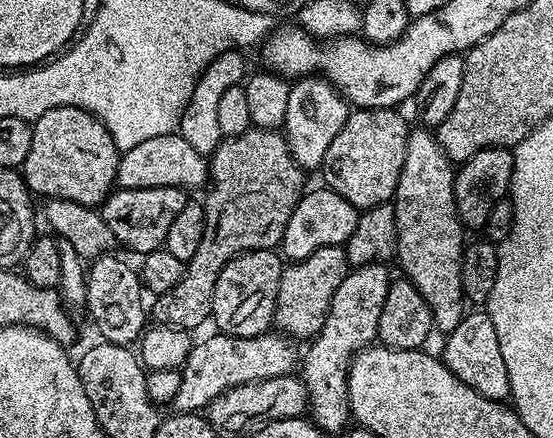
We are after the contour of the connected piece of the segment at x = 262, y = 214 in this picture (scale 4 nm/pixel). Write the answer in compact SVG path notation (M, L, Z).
M252 128L248 132L244 132L235 138L227 138L214 149L214 153L208 158L208 189L205 191L204 197L204 236L200 239L200 244L196 248L196 256L192 256L192 260L186 263L186 271L180 280L180 284L176 284L176 288L172 288L168 292L157 295L152 302L152 318L158 324L173 324L179 330L197 331L196 328L202 321L211 317L210 309L212 308L212 296L216 292L216 280L220 276L220 272L225 266L231 262L238 254L243 254L246 250L274 250L281 243L284 236L284 228L288 228L288 220L292 220L292 212L296 208L296 204L302 199L304 191L307 189L307 175L304 173L298 161L292 156L292 152L286 143L285 133L278 130L260 130Z

